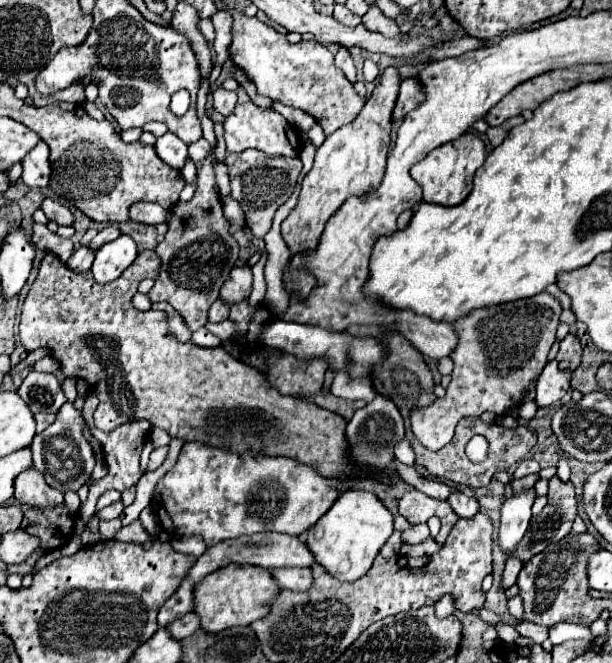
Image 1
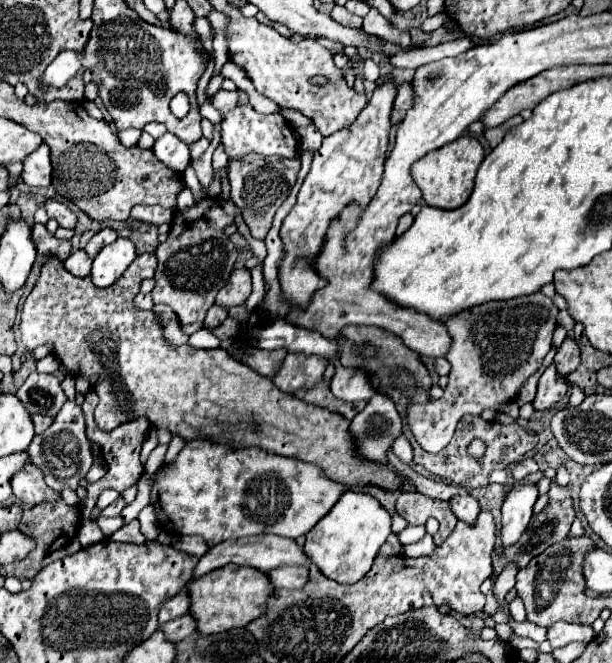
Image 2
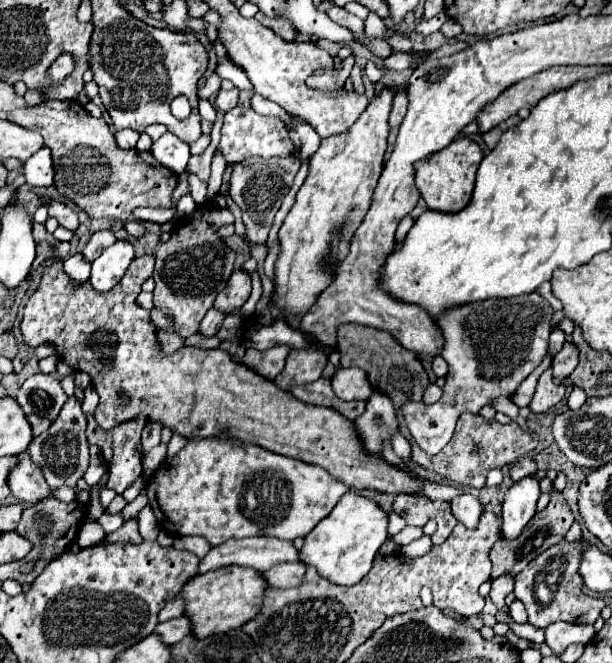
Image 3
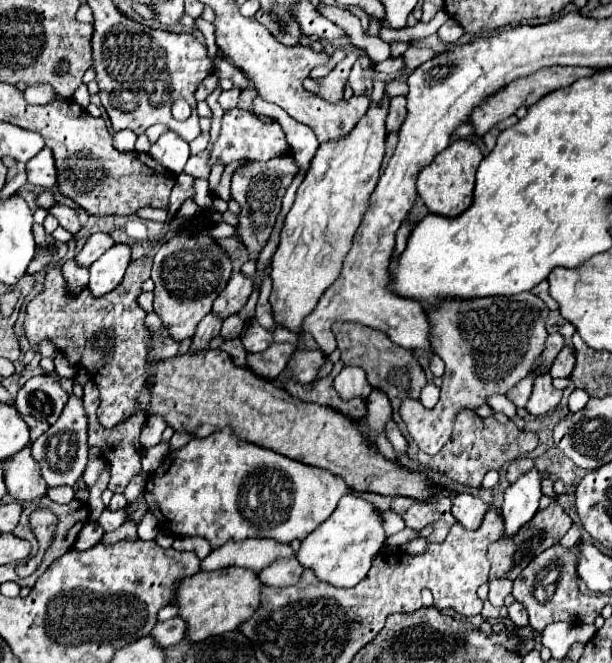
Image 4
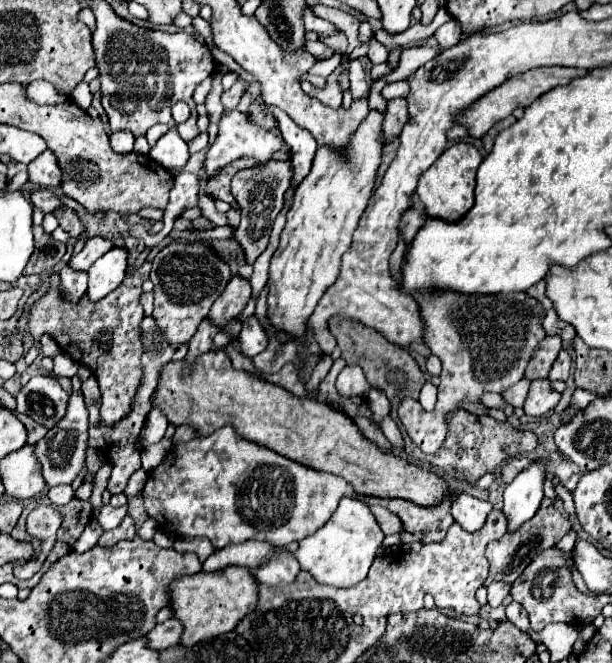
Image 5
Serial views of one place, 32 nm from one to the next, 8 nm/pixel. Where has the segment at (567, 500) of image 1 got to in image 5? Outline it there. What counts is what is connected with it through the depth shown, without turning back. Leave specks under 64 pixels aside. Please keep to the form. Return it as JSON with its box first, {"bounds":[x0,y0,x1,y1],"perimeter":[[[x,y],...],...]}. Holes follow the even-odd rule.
{"bounds":[484,506,570,586],"perimeter":[[[550,506],[550,508],[540,508],[534,518],[530,518],[530,522],[524,522],[518,530],[514,530],[514,534],[504,534],[500,540],[494,540],[490,542],[490,546],[486,548],[486,556],[488,556],[488,562],[490,562],[490,574],[484,582],[484,586],[490,586],[492,582],[500,580],[500,582],[506,582],[506,584],[512,584],[522,572],[524,568],[534,560],[536,554],[548,550],[548,548],[554,548],[556,542],[568,534],[570,530],[570,522],[564,514],[560,514],[558,508]]]}

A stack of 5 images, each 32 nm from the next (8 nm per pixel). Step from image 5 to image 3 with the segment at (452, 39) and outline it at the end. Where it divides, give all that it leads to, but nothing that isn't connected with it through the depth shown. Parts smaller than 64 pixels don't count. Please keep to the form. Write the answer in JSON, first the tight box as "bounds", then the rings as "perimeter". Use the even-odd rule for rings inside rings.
{"bounds":[440,18,463,39],"perimeter":[[[449,18],[440,31],[448,39],[456,39],[463,32],[461,25],[452,18]]]}

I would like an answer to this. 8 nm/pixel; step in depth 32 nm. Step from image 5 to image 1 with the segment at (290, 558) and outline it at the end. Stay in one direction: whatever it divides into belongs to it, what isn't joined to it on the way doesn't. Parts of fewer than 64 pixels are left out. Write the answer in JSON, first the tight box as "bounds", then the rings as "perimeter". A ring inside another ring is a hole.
{"bounds":[272,568,312,590],"perimeter":[[[278,568],[272,570],[272,576],[280,588],[288,590],[308,590],[312,584],[310,568]]]}

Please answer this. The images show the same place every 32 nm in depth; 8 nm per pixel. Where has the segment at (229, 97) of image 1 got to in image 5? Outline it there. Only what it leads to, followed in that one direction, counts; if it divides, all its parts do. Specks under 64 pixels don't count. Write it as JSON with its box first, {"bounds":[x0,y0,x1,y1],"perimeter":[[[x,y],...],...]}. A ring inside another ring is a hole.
{"bounds":[222,80,248,108],"perimeter":[[[238,80],[230,90],[224,90],[224,94],[222,94],[224,108],[236,108],[240,98],[242,98],[242,94],[246,92],[246,88],[248,88],[248,82],[246,80]]]}

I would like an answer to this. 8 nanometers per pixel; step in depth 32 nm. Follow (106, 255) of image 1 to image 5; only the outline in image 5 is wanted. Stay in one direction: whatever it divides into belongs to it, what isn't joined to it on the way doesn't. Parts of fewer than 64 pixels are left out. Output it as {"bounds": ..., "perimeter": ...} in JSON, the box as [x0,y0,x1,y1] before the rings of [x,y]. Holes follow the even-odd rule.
{"bounds":[86,248,128,302],"perimeter":[[[112,248],[104,256],[100,256],[88,270],[88,290],[86,296],[96,302],[102,296],[116,290],[126,274],[126,258],[128,252],[124,248]]]}

